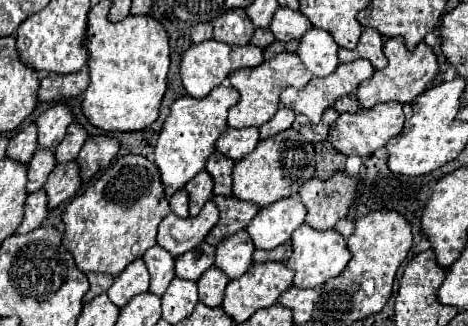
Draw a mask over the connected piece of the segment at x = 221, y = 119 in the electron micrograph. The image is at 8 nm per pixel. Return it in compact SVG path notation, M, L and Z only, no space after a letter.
M221 84L213 88L205 98L197 100L191 96L183 96L171 104L169 116L155 144L155 166L159 168L167 198L171 198L175 190L183 188L199 170L205 168L209 154L215 150L215 140L227 128L227 112L231 106L235 106L237 100L237 90L229 84Z

